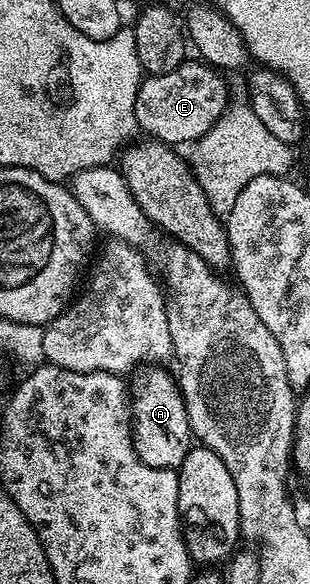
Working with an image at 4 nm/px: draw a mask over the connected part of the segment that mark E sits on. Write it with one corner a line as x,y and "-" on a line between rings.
186,61
171,69
171,73
146,74
142,78
135,97
134,113
138,128
148,138
170,145
192,144
206,135
226,114
231,100
229,87
220,75
222,72
204,61
196,62

